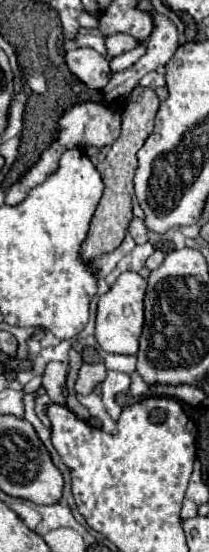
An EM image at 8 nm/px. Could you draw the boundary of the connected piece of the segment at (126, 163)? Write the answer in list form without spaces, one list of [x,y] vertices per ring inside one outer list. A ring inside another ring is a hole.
[[[134,88],[134,92],[128,96],[124,112],[122,112],[122,132],[120,138],[112,144],[112,146],[97,148],[90,147],[86,149],[88,158],[92,164],[98,168],[106,190],[102,194],[102,200],[96,208],[96,214],[92,218],[90,230],[88,230],[88,238],[82,244],[82,258],[84,260],[96,260],[106,252],[116,250],[122,240],[124,234],[128,230],[128,224],[132,220],[132,194],[134,194],[134,172],[136,172],[136,152],[142,148],[144,140],[150,136],[152,128],[154,128],[154,120],[156,112],[160,106],[160,98],[156,96],[156,92],[152,88]]]

